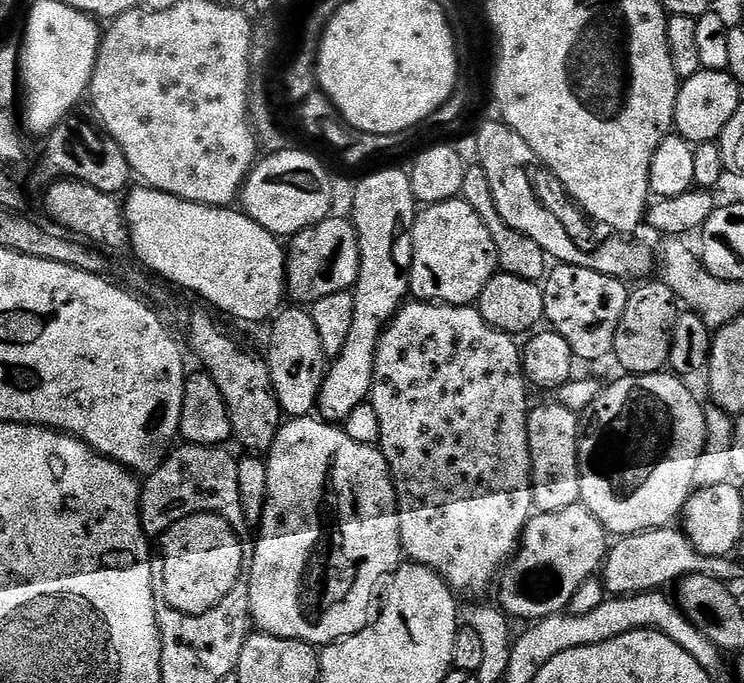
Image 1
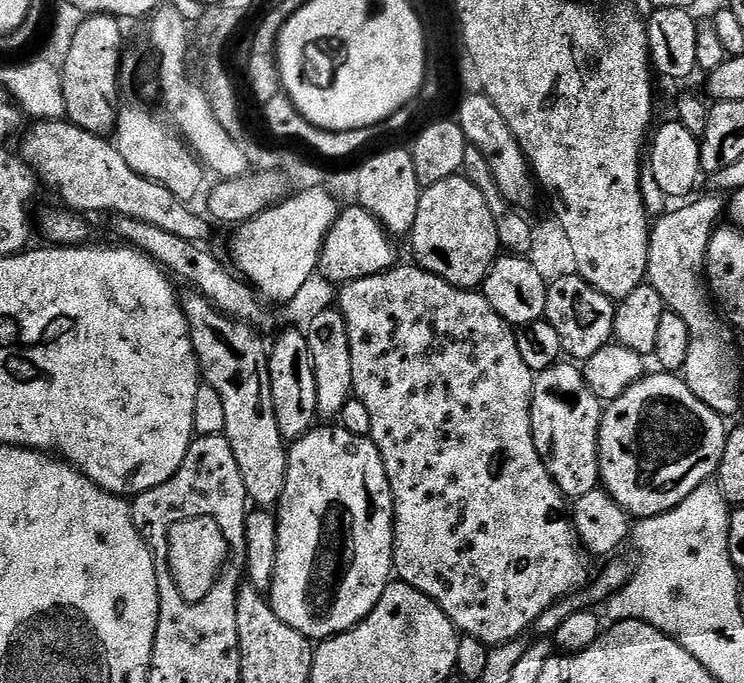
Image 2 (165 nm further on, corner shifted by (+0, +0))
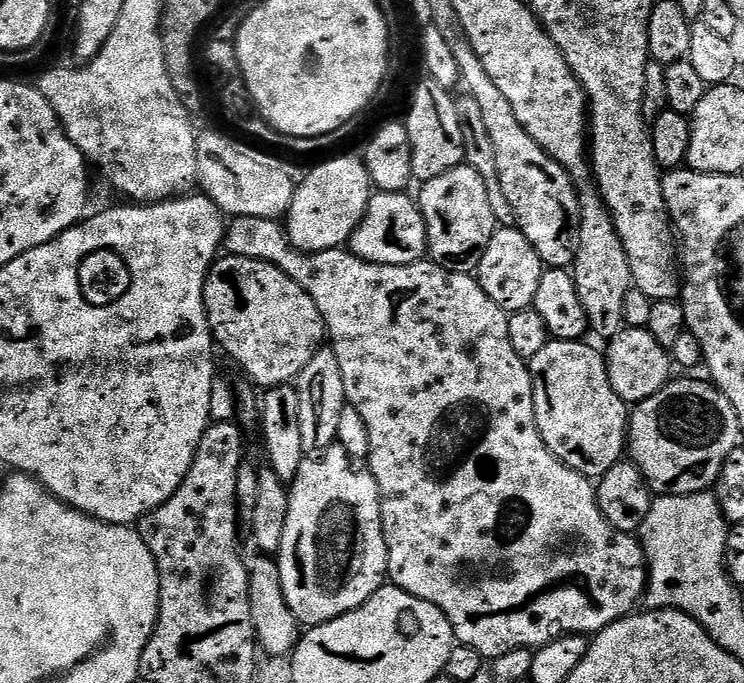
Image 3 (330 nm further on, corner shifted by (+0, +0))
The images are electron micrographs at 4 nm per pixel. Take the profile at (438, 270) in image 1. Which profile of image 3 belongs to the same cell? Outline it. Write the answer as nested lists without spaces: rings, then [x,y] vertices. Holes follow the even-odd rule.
[[[462,163],[454,170],[446,170],[446,174],[438,174],[438,178],[423,181],[421,188],[424,189],[421,190],[420,196],[418,195],[418,203],[428,230],[428,256],[432,263],[449,268],[452,272],[471,273],[478,263],[476,255],[484,251],[490,238],[498,231],[486,182],[476,168],[470,168],[467,163]]]

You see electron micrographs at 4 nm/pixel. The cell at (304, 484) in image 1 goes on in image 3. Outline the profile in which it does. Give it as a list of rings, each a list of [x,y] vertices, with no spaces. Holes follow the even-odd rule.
[[[333,446],[319,458],[305,459],[299,474],[291,481],[286,530],[282,534],[278,563],[286,602],[297,621],[305,625],[325,624],[327,620],[362,606],[385,583],[388,547],[380,517],[380,488],[371,471],[363,471],[359,472],[352,465],[351,458],[339,446]]]

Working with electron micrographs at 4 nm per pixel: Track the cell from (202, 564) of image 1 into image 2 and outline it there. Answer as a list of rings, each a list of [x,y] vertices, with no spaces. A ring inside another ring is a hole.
[[[207,514],[174,523],[167,530],[166,539],[168,542],[166,567],[180,597],[188,604],[197,604],[219,579],[222,570],[220,568],[226,560],[228,548],[230,549],[229,539],[217,520]]]

